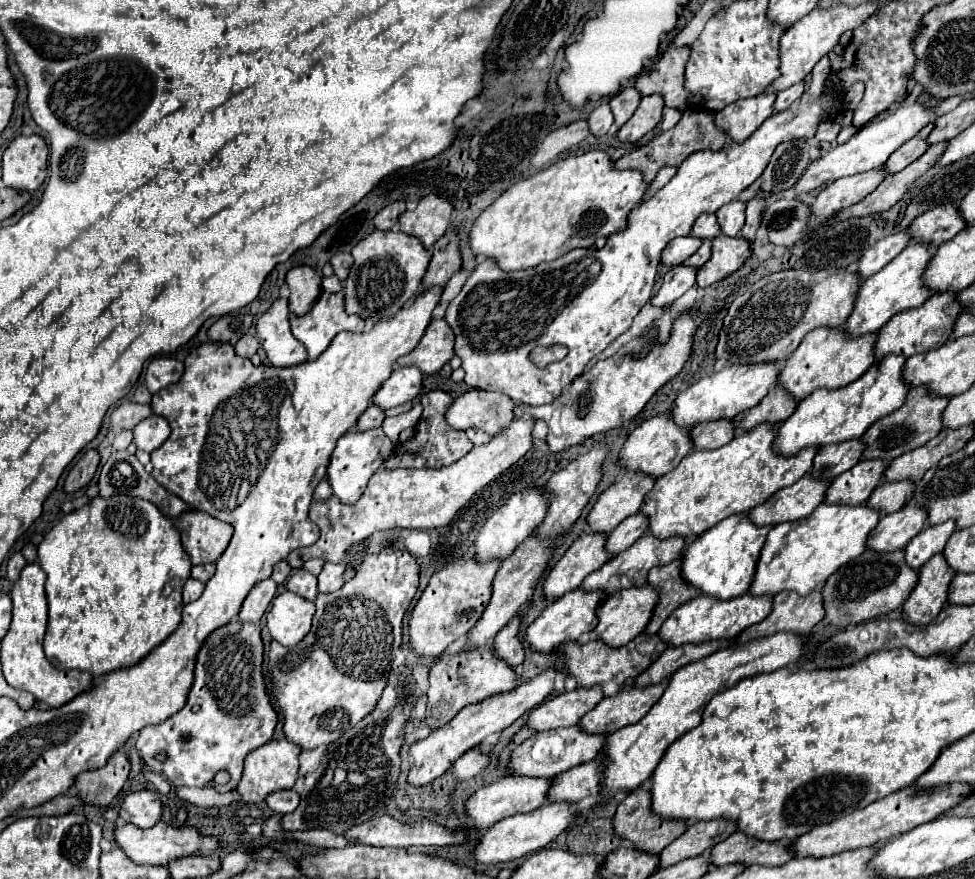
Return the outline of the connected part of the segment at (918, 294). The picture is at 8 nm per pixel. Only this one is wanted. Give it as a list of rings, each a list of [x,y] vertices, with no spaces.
[[[910,242],[890,264],[886,264],[880,272],[874,276],[866,278],[860,286],[854,310],[848,318],[846,330],[852,336],[868,334],[868,332],[878,332],[894,314],[908,310],[908,308],[918,308],[922,302],[926,302],[934,290],[924,284],[922,274],[926,272],[926,266],[930,264],[930,256],[936,254],[936,246],[924,244],[924,242]]]

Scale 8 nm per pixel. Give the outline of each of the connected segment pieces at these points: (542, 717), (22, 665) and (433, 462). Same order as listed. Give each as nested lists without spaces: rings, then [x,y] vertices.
[[[602,686],[576,688],[572,692],[558,694],[530,712],[528,726],[538,732],[562,726],[576,726],[580,718],[590,712],[590,708],[594,708],[602,698]]]
[[[38,562],[26,564],[22,570],[20,580],[12,588],[12,624],[8,634],[2,640],[2,666],[4,666],[4,678],[12,688],[26,690],[34,694],[36,700],[48,704],[50,708],[60,708],[72,698],[76,698],[82,692],[88,692],[94,686],[92,674],[80,672],[80,670],[58,670],[54,668],[42,650],[42,640],[46,634],[46,622],[48,622],[48,604],[44,594],[44,582],[46,574],[40,568]]]
[[[432,390],[428,394],[424,394],[420,398],[424,412],[420,422],[416,424],[416,436],[400,446],[396,446],[390,454],[390,458],[386,460],[386,468],[442,468],[448,466],[456,460],[460,460],[462,456],[466,456],[472,450],[472,442],[466,438],[466,434],[460,430],[454,430],[452,426],[448,426],[446,422],[446,406],[450,406],[452,396],[448,392],[442,390]]]

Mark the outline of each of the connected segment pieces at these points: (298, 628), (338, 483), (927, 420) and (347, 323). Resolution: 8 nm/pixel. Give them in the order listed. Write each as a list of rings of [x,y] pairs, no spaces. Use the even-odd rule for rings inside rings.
[[[288,590],[282,592],[274,598],[272,608],[266,614],[272,638],[282,646],[296,646],[308,634],[314,610],[314,602]]]
[[[370,428],[366,432],[358,432],[358,430],[348,430],[340,440],[338,440],[338,446],[332,454],[332,460],[330,460],[330,466],[328,466],[328,480],[332,484],[332,490],[334,494],[344,502],[344,504],[354,504],[370,476],[382,466],[384,462],[384,454],[382,454],[382,448],[394,448],[390,438],[382,432],[382,428]]]
[[[926,386],[912,388],[908,392],[904,406],[900,406],[898,410],[888,414],[886,418],[880,418],[878,422],[874,422],[874,426],[870,426],[870,430],[866,430],[862,440],[868,444],[868,448],[864,450],[862,458],[882,458],[886,462],[892,462],[894,458],[936,438],[940,434],[940,430],[944,428],[942,412],[946,406],[948,406],[946,396],[934,396]]]
[[[322,292],[320,300],[306,316],[290,314],[292,334],[306,346],[308,360],[316,360],[332,342],[332,338],[342,330],[362,332],[364,320],[346,314],[344,292]]]

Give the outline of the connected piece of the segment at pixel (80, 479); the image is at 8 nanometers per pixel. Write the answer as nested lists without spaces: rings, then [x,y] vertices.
[[[96,450],[84,452],[78,458],[78,462],[70,468],[68,476],[66,476],[66,480],[64,480],[64,492],[66,494],[74,494],[76,490],[84,488],[92,480],[98,464],[100,464],[100,454]]]

